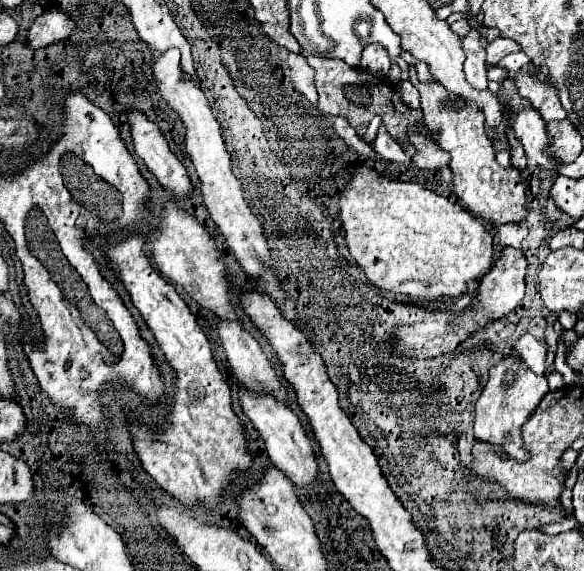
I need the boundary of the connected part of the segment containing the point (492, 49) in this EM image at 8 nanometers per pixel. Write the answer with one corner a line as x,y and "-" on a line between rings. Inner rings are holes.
497,38
493,42
487,44
487,64
497,64
503,56
511,54
511,52
519,52
521,46
513,40
505,40
505,38

